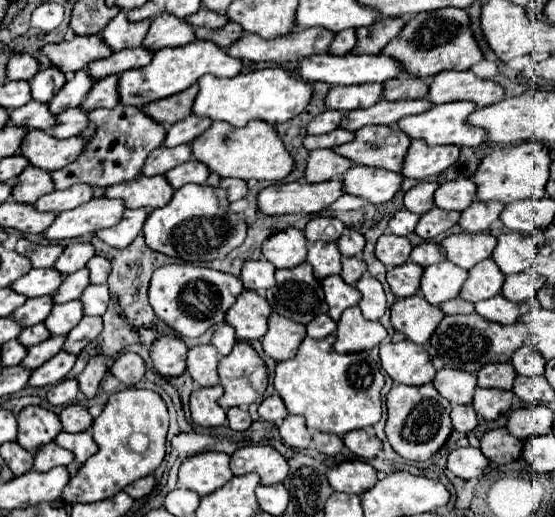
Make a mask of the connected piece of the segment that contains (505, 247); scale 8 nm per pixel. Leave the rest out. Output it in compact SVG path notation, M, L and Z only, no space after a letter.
M507 232L507 234L499 234L497 240L499 242L491 258L495 260L495 264L505 276L523 272L529 266L533 266L539 248L531 234Z

